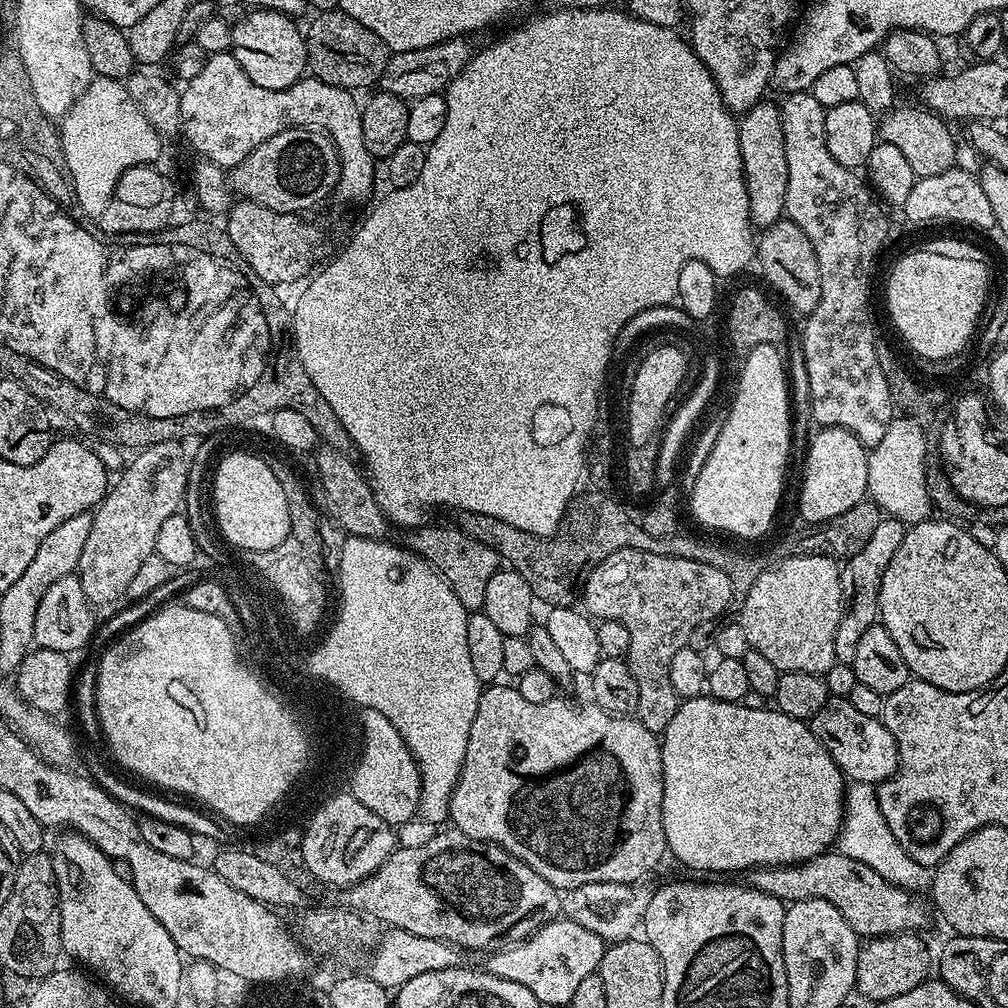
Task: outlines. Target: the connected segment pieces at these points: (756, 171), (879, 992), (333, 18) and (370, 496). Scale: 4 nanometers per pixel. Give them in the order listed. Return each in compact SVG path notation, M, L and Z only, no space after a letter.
M765 98L743 113L738 120L738 146L742 154L744 181L748 195L750 218L757 229L765 230L785 215L786 198L786 142L782 138L780 109Z
M910 931L897 936L871 937L858 954L855 991L868 1000L879 1002L898 998L898 994L906 994L929 979L928 948L916 936L919 935L915 931Z
M339 10L322 12L313 15L312 25L306 28L308 46L307 71L313 77L330 86L357 90L379 85L380 76L386 70L390 50L374 34L374 30L366 30L362 22L350 18L350 14Z
M327 446L315 449L316 476L320 479L320 488L324 491L324 500L328 503L328 512L345 528L348 536L357 536L367 540L384 540L387 537L390 521L378 506L376 493L369 477L351 459L349 453L339 452Z

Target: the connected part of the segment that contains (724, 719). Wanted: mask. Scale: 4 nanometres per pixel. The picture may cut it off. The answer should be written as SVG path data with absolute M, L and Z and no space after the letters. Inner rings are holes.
M689 696L664 727L660 740L662 770L664 771L664 793L662 794L662 826L664 842L669 853L672 852L688 868L696 872L741 872L747 873L753 868L765 866L783 866L801 864L815 856L829 851L840 835L840 821L844 818L844 793L846 777L839 766L830 758L826 746L812 732L803 720L795 720L785 712L771 707L748 708L742 702L731 704L725 700L715 700L713 696Z

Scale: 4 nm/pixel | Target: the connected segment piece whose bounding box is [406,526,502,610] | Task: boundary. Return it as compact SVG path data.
M421 526L409 531L407 536L407 551L423 556L431 567L433 564L437 574L446 583L452 584L451 595L455 596L458 602L462 602L464 608L469 610L483 609L486 598L486 582L490 582L490 578L502 564L498 552L490 550L490 546L482 546L482 542L470 538L459 526L453 526L453 528Z

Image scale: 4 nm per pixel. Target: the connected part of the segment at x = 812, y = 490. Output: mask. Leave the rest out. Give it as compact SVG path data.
M821 427L811 437L808 450L802 456L804 481L800 484L798 516L807 524L823 524L827 514L838 518L838 514L846 514L850 506L865 499L868 491L868 454L869 449L850 430Z

